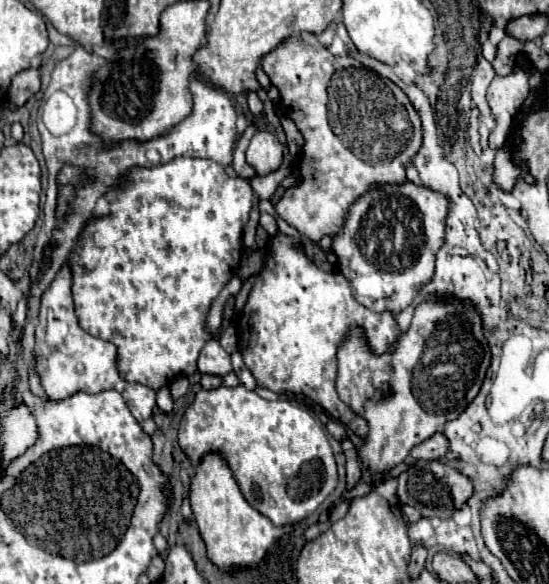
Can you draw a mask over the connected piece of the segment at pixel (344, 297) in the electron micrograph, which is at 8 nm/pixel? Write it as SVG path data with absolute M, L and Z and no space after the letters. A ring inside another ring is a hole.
M277 233L271 237L265 267L251 287L243 323L247 329L239 335L239 351L259 387L275 393L305 395L359 437L367 435L367 423L337 397L335 353L351 325L365 327L375 353L387 351L397 337L397 325L389 311L375 313L357 303L349 281L341 273L319 269L301 251L297 237Z

